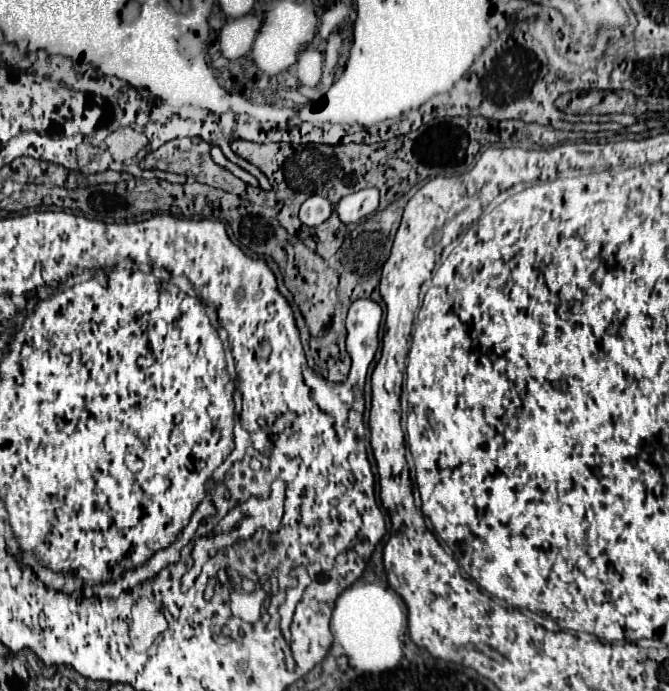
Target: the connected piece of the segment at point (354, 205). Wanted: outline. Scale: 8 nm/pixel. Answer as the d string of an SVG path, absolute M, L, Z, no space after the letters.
M362 189L343 197L337 204L337 214L345 223L356 223L378 209L378 189Z

